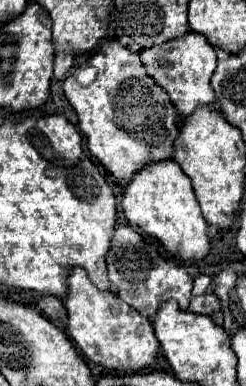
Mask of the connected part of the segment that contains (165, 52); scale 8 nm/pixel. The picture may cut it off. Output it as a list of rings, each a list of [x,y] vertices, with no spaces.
[[[189,30],[187,34],[167,40],[159,46],[143,48],[139,56],[141,62],[147,66],[149,76],[157,78],[157,84],[161,84],[161,88],[169,92],[169,98],[173,100],[179,114],[189,116],[189,112],[193,112],[197,104],[211,104],[213,108],[219,108],[215,104],[215,94],[209,84],[211,74],[215,70],[215,48],[199,32]]]

